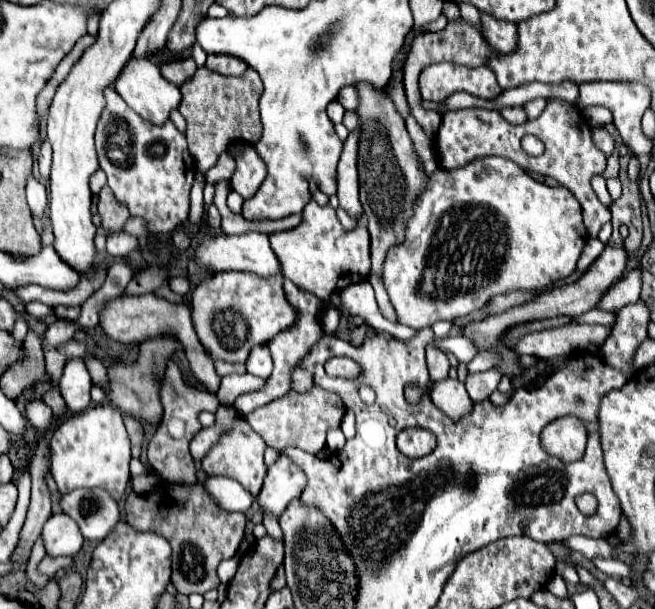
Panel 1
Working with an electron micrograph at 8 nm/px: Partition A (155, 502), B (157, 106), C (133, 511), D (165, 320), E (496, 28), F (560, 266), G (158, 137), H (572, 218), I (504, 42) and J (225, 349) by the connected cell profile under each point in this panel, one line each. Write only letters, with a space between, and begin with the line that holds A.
A C
B
D
E I
F H
G
J

